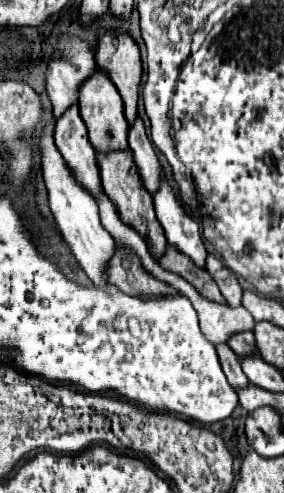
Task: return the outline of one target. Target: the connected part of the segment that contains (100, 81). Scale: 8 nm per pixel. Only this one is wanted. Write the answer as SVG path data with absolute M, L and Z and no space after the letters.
M96 68L96 72L80 84L78 96L80 96L78 98L80 116L88 128L92 146L94 148L126 148L128 146L128 140L126 140L128 120L124 116L124 104L120 100L118 90L112 84L112 80L104 72L100 72L100 68Z

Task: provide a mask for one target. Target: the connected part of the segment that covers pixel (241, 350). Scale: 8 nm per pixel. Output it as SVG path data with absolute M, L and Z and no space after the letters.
M236 332L236 334L232 334L232 336L228 338L228 346L230 346L238 356L256 352L256 344L254 344L254 334L252 334L252 332Z

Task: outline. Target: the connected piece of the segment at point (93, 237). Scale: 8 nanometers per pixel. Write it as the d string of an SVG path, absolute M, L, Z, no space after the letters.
M48 122L42 130L40 152L42 152L42 174L44 174L44 182L46 182L48 196L50 196L50 208L56 218L56 224L64 236L64 242L70 246L72 254L76 256L76 260L80 262L80 266L88 274L88 278L94 284L106 284L104 264L108 264L108 252L112 252L114 240L112 240L110 232L100 224L98 206L96 206L92 194L76 180L76 176L64 162L60 150L56 148L54 122Z

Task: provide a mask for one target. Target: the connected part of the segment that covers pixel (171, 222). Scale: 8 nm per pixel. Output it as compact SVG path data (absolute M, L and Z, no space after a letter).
M164 174L160 178L160 186L152 194L152 198L154 198L154 210L158 216L158 222L162 224L168 242L172 246L180 248L180 252L184 252L196 264L204 266L206 248L204 248L204 242L200 236L200 226L192 216L188 216L182 202L176 198L172 186L164 178Z

